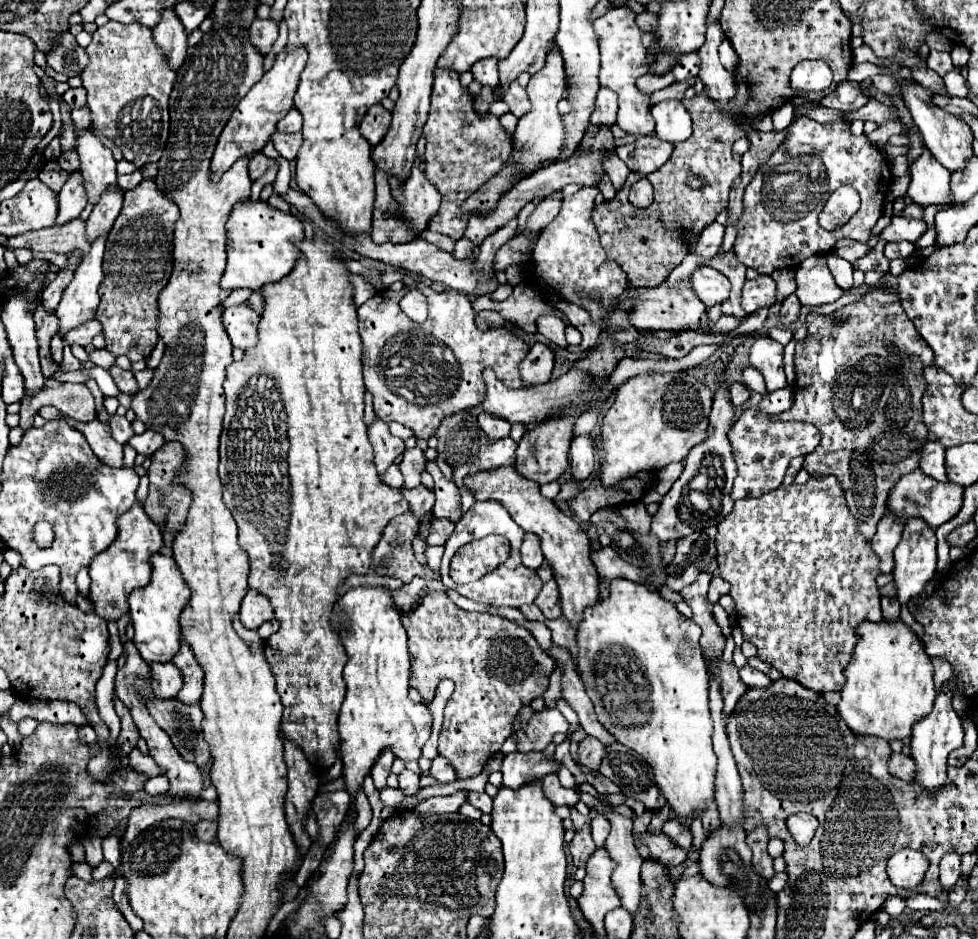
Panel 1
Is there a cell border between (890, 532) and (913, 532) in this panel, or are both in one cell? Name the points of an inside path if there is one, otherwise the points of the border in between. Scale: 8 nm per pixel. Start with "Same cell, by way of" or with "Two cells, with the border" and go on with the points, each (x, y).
Two cells, with the border (893, 571), (895, 567), (894, 551), (896, 550), (898, 543), (900, 543), (901, 541), (904, 523)

